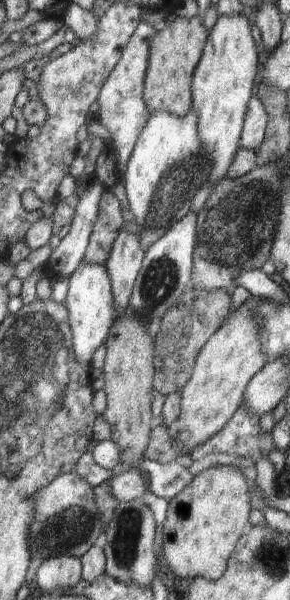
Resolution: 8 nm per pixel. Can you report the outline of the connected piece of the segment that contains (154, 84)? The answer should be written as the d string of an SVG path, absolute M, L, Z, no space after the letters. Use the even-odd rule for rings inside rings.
M177 16L175 20L165 21L163 26L153 34L149 44L148 66L143 89L143 102L152 114L159 110L167 110L181 118L189 112L192 106L192 78L201 60L207 37L208 31L199 16L193 18Z

